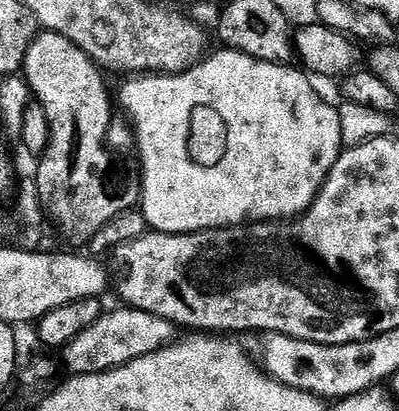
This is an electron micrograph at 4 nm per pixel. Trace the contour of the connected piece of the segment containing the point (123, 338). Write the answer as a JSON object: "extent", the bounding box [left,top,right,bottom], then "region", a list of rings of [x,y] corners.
{"extent":[62,305,177,373],"region":[[[127,305],[119,306],[113,311],[105,310],[63,348],[62,355],[68,362],[69,372],[87,373],[93,369],[111,371],[112,368],[121,367],[131,359],[161,351],[177,338],[177,324],[167,319],[165,315],[156,315],[152,311],[143,311]]]}

